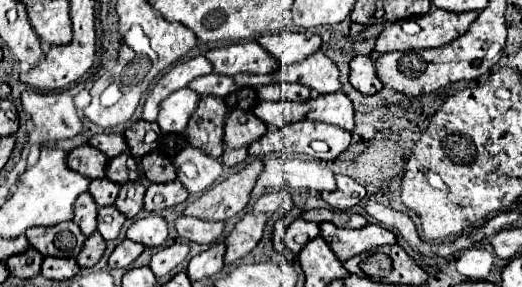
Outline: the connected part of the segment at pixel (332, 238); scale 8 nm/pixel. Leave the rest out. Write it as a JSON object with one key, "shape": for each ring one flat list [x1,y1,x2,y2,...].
{"shape":[[325,221,319,225,319,229,321,237,327,241,339,261,347,261,349,257,355,257,363,251,371,251,397,241,389,229,383,229,379,225,365,225,361,229,341,229]]}

